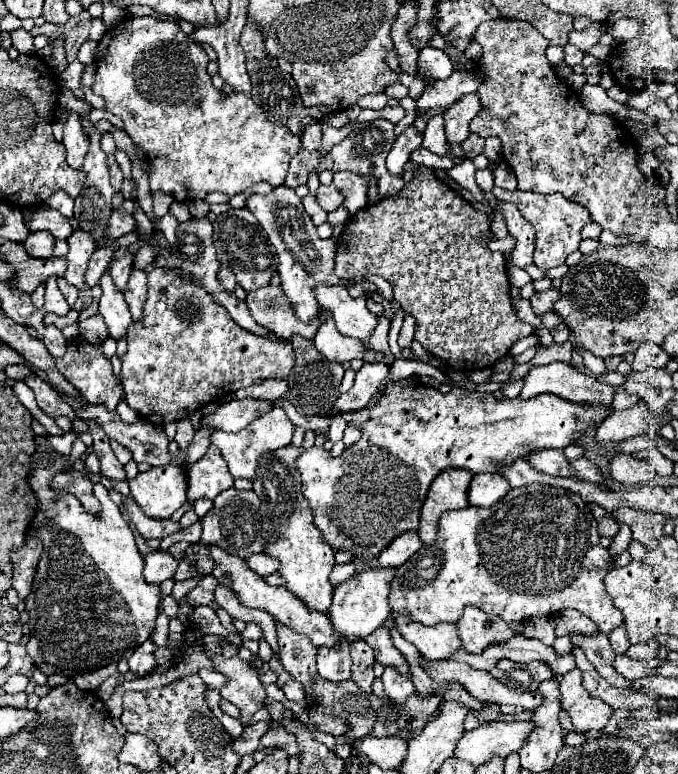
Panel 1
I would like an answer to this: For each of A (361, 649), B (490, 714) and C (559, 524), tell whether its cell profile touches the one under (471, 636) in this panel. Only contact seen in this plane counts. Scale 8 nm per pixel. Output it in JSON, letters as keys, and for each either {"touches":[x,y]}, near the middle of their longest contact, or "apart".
{"A":"apart","B":"apart","C":{"touches":[482,610]}}

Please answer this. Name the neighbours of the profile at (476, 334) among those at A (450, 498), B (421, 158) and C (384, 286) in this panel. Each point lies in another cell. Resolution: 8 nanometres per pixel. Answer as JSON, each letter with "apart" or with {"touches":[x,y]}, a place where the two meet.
{"A":"apart","B":{"touches":[427,166]},"C":{"touches":[386,280]}}

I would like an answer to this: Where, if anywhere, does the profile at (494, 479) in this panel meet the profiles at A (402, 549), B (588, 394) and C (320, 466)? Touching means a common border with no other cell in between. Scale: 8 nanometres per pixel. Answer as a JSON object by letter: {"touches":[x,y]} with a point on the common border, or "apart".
{"A":"apart","B":"apart","C":{"touches":[484,472]}}

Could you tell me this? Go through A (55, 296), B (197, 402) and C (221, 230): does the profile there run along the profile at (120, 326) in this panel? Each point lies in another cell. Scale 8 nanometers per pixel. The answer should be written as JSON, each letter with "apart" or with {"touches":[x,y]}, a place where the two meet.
{"A":"apart","B":{"touches":[128,327]},"C":"apart"}

